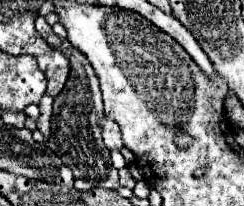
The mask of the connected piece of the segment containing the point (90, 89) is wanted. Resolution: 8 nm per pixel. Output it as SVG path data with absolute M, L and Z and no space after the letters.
M37 16L35 20L37 32L51 44L55 50L63 52L71 62L71 76L63 88L63 92L55 98L53 104L53 116L51 116L51 136L47 140L47 146L63 160L65 166L69 166L75 174L75 178L83 178L91 182L93 186L101 188L119 188L119 176L117 168L111 164L111 152L103 144L101 138L101 118L103 118L103 100L99 92L99 78L95 76L95 70L91 68L89 60L73 48L67 40L53 34L51 26L47 24L45 16Z

